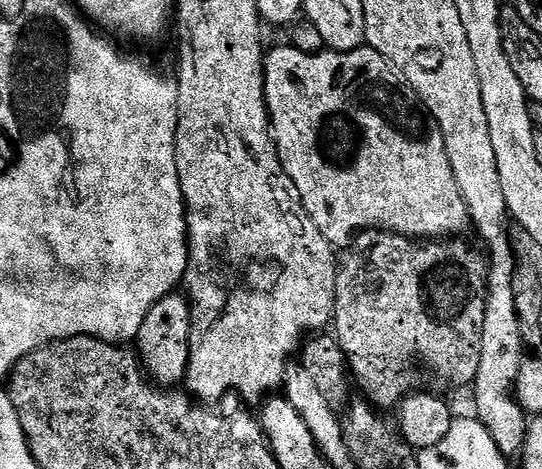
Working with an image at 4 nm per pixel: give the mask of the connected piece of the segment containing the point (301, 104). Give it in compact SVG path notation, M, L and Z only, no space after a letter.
M289 43L279 46L278 49L270 48L265 58L265 98L269 107L269 123L273 140L277 143L279 159L287 173L291 175L301 201L305 204L305 210L334 246L341 247L345 240L348 242L354 235L370 229L402 233L405 237L414 239L453 239L464 234L461 232L465 228L470 228L469 207L455 179L455 171L451 169L451 159L447 159L447 143L443 139L443 131L439 123L429 114L429 108L421 101L420 95L389 64L388 59L379 55L379 51L362 47L346 53L322 51L308 54Z

